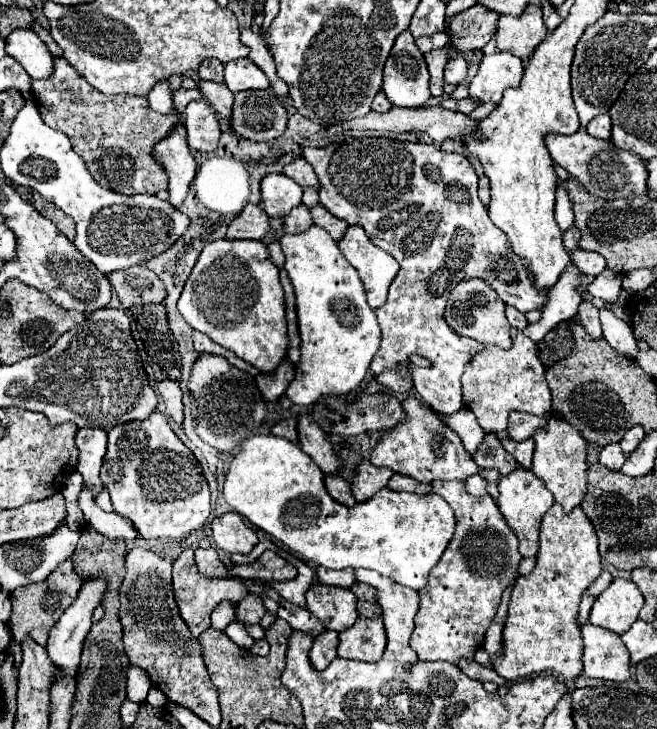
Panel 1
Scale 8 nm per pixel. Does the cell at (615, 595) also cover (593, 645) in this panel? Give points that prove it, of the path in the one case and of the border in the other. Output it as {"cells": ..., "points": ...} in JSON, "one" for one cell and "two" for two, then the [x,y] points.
{"cells":"two","points":[[588,622],[594,624],[594,626],[606,628],[606,630],[611,630],[612,632],[621,635]]}

